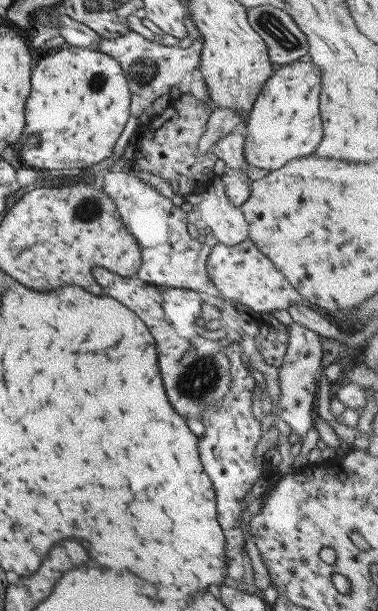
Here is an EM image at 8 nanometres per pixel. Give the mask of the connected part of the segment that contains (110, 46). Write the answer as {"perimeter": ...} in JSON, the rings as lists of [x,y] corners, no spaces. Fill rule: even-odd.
{"perimeter":[[[134,31],[117,38],[117,40],[107,40],[107,38],[101,40],[97,51],[109,54],[109,56],[118,60],[124,76],[129,82],[132,98],[130,106],[132,116],[128,120],[127,126],[121,133],[118,142],[116,142],[115,148],[113,148],[113,155],[103,162],[98,162],[89,168],[83,169],[83,171],[88,169],[92,174],[99,170],[107,171],[112,162],[119,160],[125,152],[125,147],[132,141],[141,125],[137,116],[144,110],[149,110],[153,101],[158,96],[170,92],[172,87],[179,89],[181,94],[192,94],[199,102],[213,105],[201,72],[200,56],[203,44],[203,37],[200,36],[197,42],[193,44],[185,43],[175,47],[163,46],[163,44],[157,44],[157,42],[150,42],[147,38]]]}

